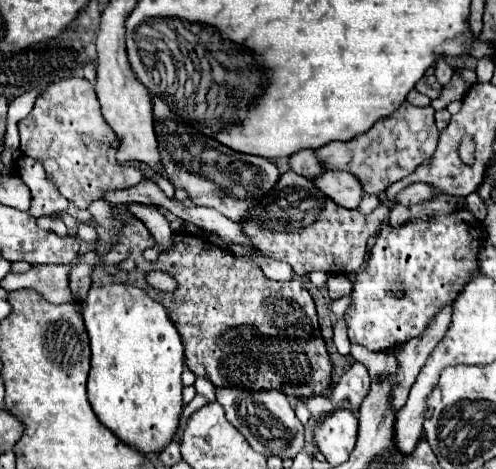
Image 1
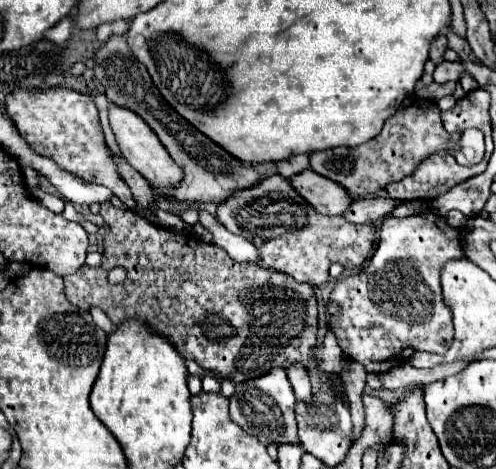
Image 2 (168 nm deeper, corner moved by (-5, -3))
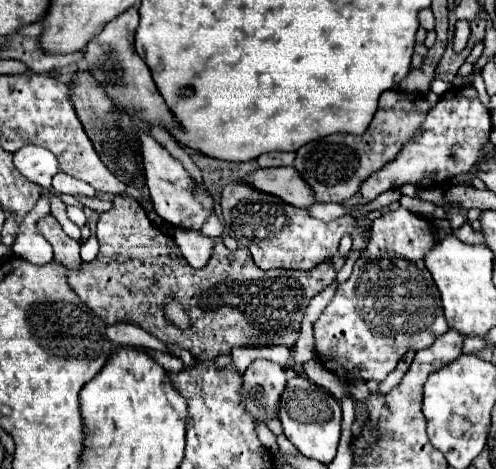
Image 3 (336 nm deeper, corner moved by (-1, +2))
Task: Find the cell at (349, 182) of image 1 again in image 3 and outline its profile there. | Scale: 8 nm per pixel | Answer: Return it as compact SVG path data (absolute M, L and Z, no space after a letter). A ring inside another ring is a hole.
M290 166L290 168L260 168L254 174L250 174L244 182L252 184L254 188L274 194L282 198L288 204L294 204L298 208L308 208L312 202L316 202L316 196L312 196L312 188L304 184L304 178Z

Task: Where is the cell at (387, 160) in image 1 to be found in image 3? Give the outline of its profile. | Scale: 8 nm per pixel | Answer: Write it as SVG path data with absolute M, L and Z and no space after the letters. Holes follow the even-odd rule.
M386 90L380 96L380 106L372 124L362 136L332 134L322 140L304 144L296 152L294 168L310 184L310 188L316 194L316 200L346 202L350 196L354 196L360 190L360 184L368 180L368 176L372 176L374 172L384 168L388 162L392 162L396 154L402 150L402 146L420 132L428 110L430 110L430 104L420 94L410 94L402 90L400 92Z

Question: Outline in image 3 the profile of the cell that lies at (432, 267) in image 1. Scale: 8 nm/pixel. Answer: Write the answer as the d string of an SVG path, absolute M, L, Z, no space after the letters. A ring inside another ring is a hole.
M398 208L382 214L372 222L372 238L354 264L352 276L338 286L336 296L320 314L314 324L316 356L330 372L344 380L376 380L382 382L400 362L408 350L422 350L434 344L438 336L448 332L448 324L442 312L440 292L424 264L426 252L436 246L436 232L428 218L414 214L406 208Z

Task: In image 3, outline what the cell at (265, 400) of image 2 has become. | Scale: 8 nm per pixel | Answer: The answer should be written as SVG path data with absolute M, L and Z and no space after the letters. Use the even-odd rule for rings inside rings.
M254 360L242 376L242 404L254 422L268 424L278 416L280 396L286 388L286 372L270 360Z

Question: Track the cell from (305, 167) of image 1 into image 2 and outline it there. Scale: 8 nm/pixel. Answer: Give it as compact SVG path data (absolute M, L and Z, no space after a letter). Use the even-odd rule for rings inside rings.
M296 155L296 157L290 157L290 159L278 161L276 169L278 169L278 175L282 175L282 177L288 179L288 177L292 177L292 175L308 169L308 155Z

